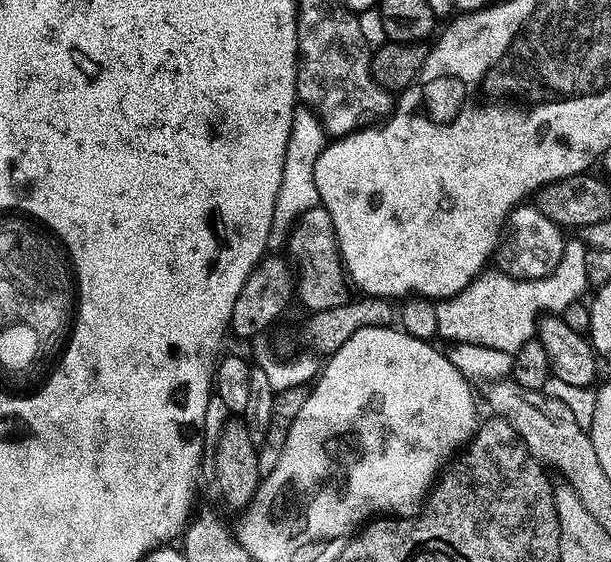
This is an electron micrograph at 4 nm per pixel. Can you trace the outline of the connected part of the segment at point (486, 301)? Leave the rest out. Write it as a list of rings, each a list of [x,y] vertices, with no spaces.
[[[569,238],[564,244],[562,259],[559,260],[554,273],[540,280],[516,280],[511,277],[511,274],[498,269],[485,270],[455,297],[443,300],[436,305],[437,336],[444,337],[453,344],[474,343],[475,346],[492,347],[494,350],[515,354],[525,343],[533,340],[543,315],[558,315],[566,312],[564,310],[583,293],[584,289],[587,290],[589,286],[585,263],[587,250],[588,247],[583,240]]]

